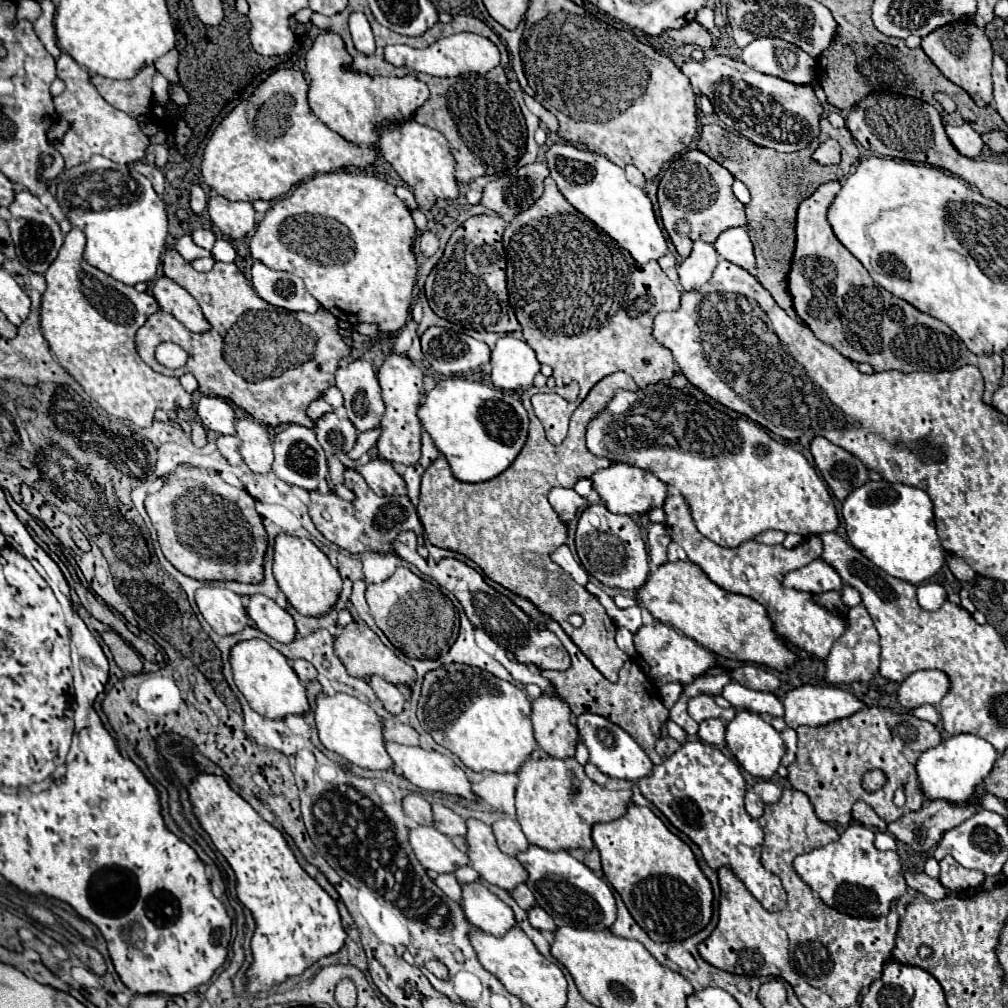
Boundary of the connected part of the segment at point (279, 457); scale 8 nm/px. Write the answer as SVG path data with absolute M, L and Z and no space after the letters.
M288 425L284 431L276 435L274 441L274 465L272 471L276 473L278 479L282 479L288 485L302 487L306 491L318 491L318 485L322 479L328 477L328 465L326 465L326 455L320 443L316 441L314 429L308 427L296 427Z

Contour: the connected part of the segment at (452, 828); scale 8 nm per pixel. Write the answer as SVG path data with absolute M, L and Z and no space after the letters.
M432 803L432 813L434 813L434 827L448 835L448 837L454 837L454 835L464 835L466 827L464 827L464 819L458 817L454 811L450 811L448 807L440 805L440 803Z

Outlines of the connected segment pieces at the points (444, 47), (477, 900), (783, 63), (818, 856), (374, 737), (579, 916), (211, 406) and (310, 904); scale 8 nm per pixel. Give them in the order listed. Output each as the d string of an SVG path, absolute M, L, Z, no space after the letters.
M458 33L442 38L432 45L416 49L407 45L388 45L384 49L384 58L397 67L408 67L420 73L427 73L437 77L458 77L462 73L488 73L500 63L500 53L490 39L472 33Z
M478 881L462 885L460 907L472 927L494 937L506 935L516 925L512 909Z
M756 39L742 49L740 59L758 73L794 85L812 85L816 79L816 59L784 39Z
M850 825L838 841L828 843L826 847L820 847L816 851L798 855L794 859L794 871L796 875L832 909L844 913L844 915L852 915L852 917L882 917L888 915L890 905L898 899L902 899L908 893L908 885L906 879L902 875L904 867L902 861L898 857L896 851L880 851L874 847L874 831L864 827L864 825Z
M320 693L316 697L314 721L316 721L320 743L326 749L344 757L346 761L364 769L390 769L392 767L392 759L384 751L380 717L374 713L374 709L368 703L362 703L360 699L346 693L334 693L334 695Z
M530 845L526 851L520 851L516 859L528 873L526 885L534 893L536 903L556 921L558 927L568 925L574 929L610 929L616 921L616 901L614 893L606 881L598 879L584 863L576 861L566 851L548 851L536 845Z
M202 395L202 399L196 405L196 413L200 417L200 423L206 429L216 431L220 435L234 435L236 433L234 409L226 403L226 399Z
M202 773L192 781L188 791L194 815L236 873L238 899L256 919L256 933L250 943L254 963L248 969L248 991L253 994L266 991L286 977L300 975L320 957L338 953L346 939L338 907L298 865L282 833L234 793L224 777Z

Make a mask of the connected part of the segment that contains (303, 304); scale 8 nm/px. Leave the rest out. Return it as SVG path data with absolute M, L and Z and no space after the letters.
M260 261L252 265L252 287L258 297L274 307L288 311L306 311L316 313L320 303L306 291L300 277L284 271L274 271Z

